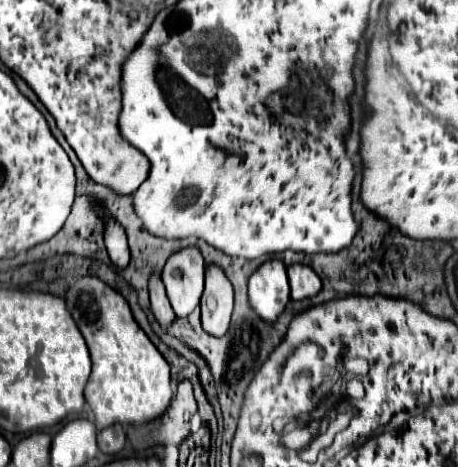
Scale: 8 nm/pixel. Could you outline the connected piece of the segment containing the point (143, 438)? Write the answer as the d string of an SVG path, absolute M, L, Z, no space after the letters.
M182 381L168 411L150 425L142 425L140 429L130 427L128 439L138 451L154 445L180 445L190 433L190 417L194 413L196 401L192 395L192 385L190 381Z

